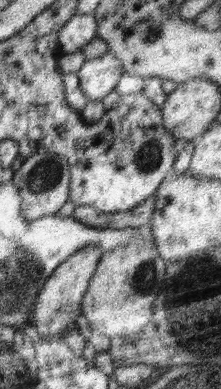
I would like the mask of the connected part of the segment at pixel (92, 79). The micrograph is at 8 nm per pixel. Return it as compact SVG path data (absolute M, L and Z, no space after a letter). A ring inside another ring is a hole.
M111 52L86 60L76 72L81 90L91 100L102 100L117 86L123 68L121 61Z

